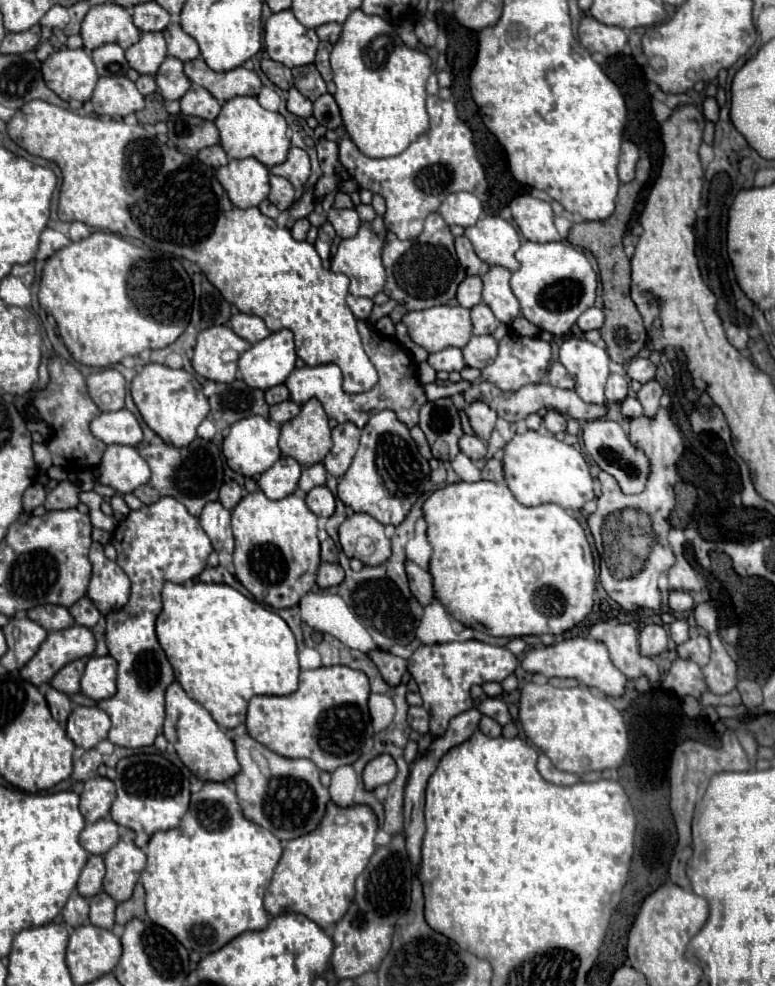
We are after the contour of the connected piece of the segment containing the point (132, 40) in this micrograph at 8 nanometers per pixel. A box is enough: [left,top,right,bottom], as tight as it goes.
[81,1,141,51]

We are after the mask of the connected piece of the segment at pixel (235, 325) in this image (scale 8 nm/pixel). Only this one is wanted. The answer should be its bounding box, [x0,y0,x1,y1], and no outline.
[231,313,271,343]

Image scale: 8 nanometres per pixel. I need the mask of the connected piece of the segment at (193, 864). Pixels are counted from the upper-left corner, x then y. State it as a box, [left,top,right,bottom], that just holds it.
[141,781,281,955]

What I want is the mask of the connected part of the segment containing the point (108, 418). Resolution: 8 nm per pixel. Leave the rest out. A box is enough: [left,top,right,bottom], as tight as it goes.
[91,409,143,445]

